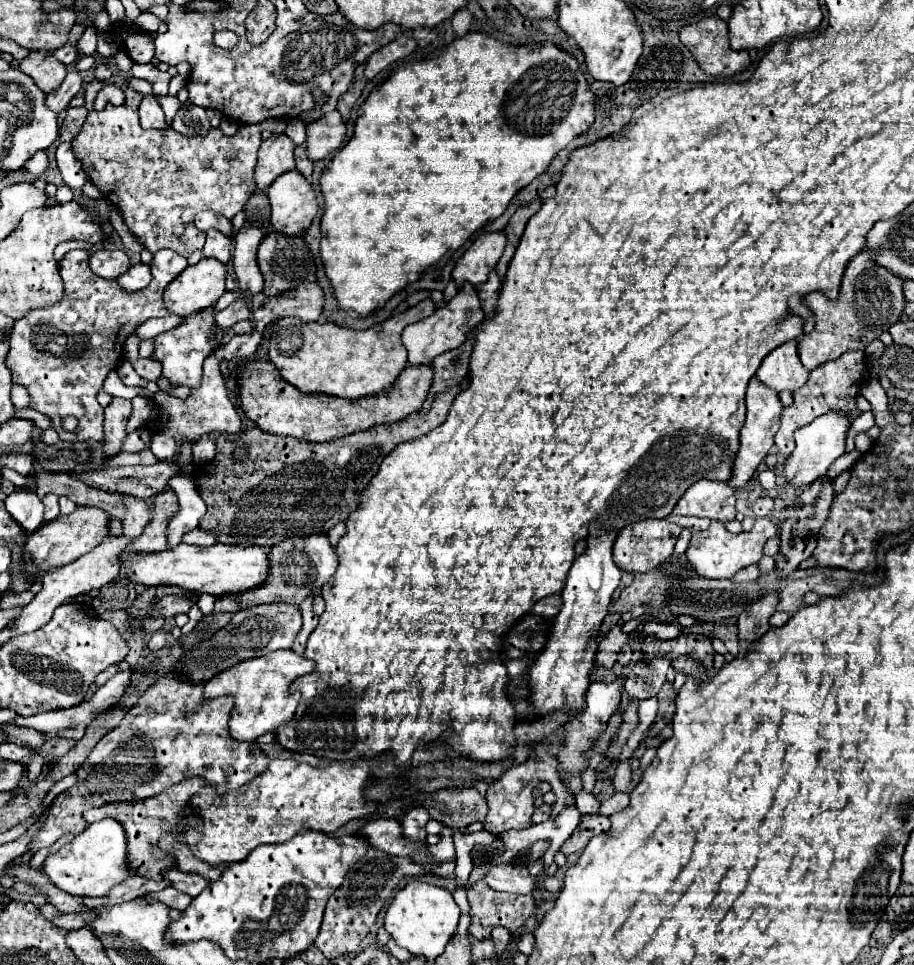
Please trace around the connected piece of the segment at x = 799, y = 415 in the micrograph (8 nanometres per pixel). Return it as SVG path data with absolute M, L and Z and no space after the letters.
M864 350L846 352L838 360L830 360L824 366L818 366L816 370L812 370L808 382L802 388L798 388L798 390L792 392L792 396L794 396L792 406L788 406L788 408L782 410L780 430L776 434L776 446L778 446L778 450L784 456L790 456L792 448L794 448L794 440L792 440L794 430L798 430L800 426L810 424L814 418L826 414L828 410L844 412L844 414L848 414L848 418L856 418L860 414L860 410L856 406L856 396L860 394L860 388L862 388L866 376L868 376L868 362L866 362Z

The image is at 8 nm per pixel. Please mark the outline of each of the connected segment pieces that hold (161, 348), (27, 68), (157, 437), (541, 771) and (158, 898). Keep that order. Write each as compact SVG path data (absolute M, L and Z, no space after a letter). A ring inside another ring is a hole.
M206 308L206 310L200 310L192 316L186 318L184 324L180 324L178 328L174 330L168 330L168 332L162 332L154 338L156 342L156 350L152 354L152 358L156 358L160 364L162 364L162 376L168 378L172 384L180 384L180 386L188 386L188 388L196 388L202 380L202 362L204 358L212 352L216 340L222 340L222 328L214 324L214 310L212 308ZM214 334L214 340L208 338Z
M30 50L30 54L20 60L20 70L28 74L46 94L56 90L68 72L68 68L46 50Z
M154 434L152 436L152 444L150 450L156 458L164 458L164 460L172 460L178 454L180 444L174 438L168 438L164 434Z
M538 744L536 746L536 756L528 758L524 764L518 764L516 768L510 768L504 778L500 778L498 782L490 784L486 800L488 800L488 816L484 820L484 830L490 834L502 834L506 830L524 830L528 826L532 826L532 814L536 810L534 806L534 796L532 790L536 784L540 784L542 780L550 782L554 790L564 790L558 772L556 772L558 760L548 752L548 744Z
M172 886L160 890L160 892L154 892L154 894L148 894L146 896L148 902L162 902L162 904L168 904L170 908L176 908L176 910L186 910L188 904L190 904L190 896L182 894L182 892L176 892Z

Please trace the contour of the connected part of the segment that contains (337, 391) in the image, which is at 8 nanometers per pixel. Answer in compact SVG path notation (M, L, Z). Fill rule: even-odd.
M428 298L368 330L350 330L334 322L302 324L300 320L294 322L294 318L282 318L272 326L270 362L276 364L284 380L300 388L304 394L326 394L348 400L372 396L382 388L392 386L406 368L406 348L400 342L402 330L412 322L428 318L434 310L436 306Z

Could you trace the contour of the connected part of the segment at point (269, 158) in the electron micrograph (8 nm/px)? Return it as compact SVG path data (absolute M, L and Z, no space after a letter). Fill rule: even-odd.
M274 134L272 138L264 140L258 150L258 164L256 164L256 186L260 190L268 190L270 184L284 172L296 168L294 164L294 148L296 144L286 134Z

